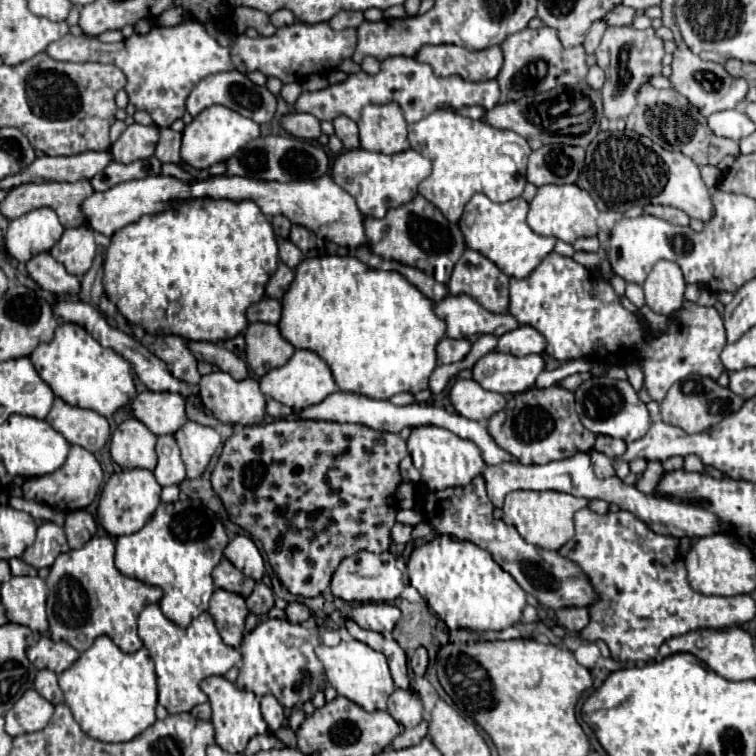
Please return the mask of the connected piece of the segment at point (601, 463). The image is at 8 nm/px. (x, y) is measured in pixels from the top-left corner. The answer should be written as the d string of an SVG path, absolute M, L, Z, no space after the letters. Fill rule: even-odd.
M592 450L592 466L594 466L594 474L604 480L604 478L610 478L614 476L614 468L612 468L612 460L596 450Z

